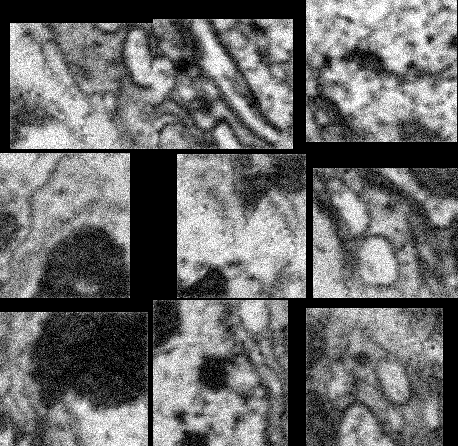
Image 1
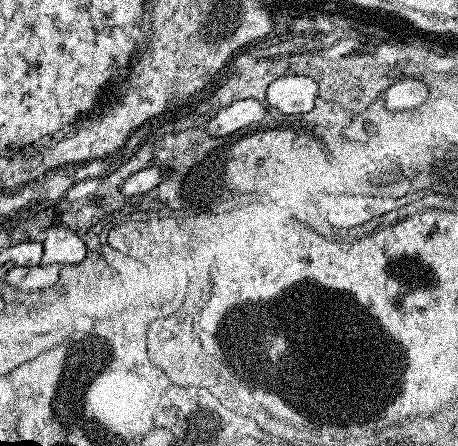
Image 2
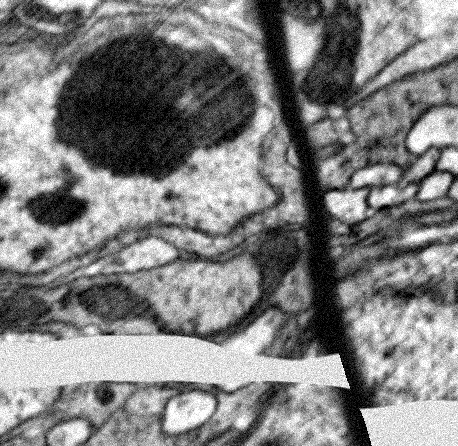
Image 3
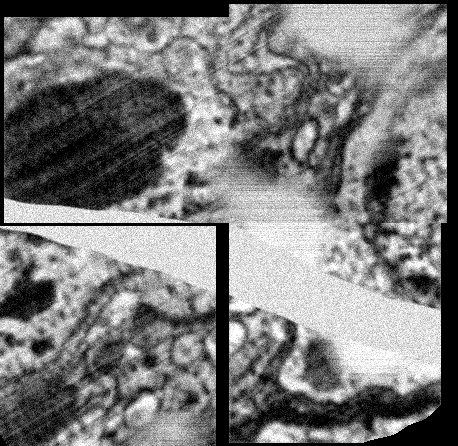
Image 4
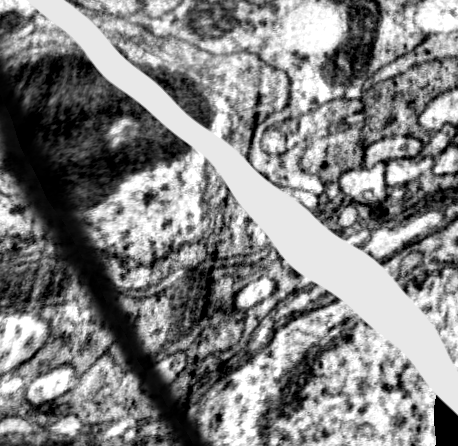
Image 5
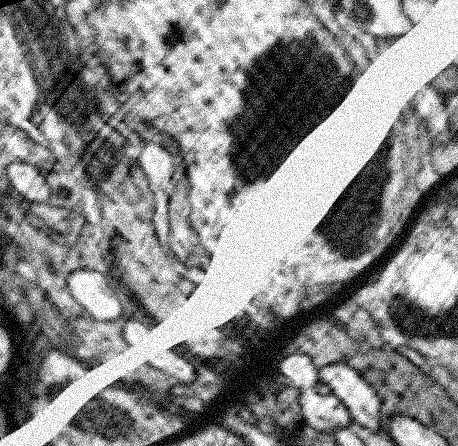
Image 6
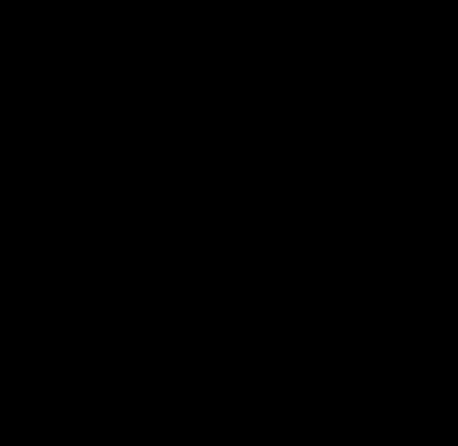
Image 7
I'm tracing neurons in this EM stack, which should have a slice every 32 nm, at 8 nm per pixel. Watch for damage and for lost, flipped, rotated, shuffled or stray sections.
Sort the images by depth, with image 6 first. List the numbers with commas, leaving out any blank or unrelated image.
6, 1, 5, 2, 3, 4

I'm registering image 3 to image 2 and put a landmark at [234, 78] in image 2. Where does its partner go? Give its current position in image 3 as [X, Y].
[252, 404]

